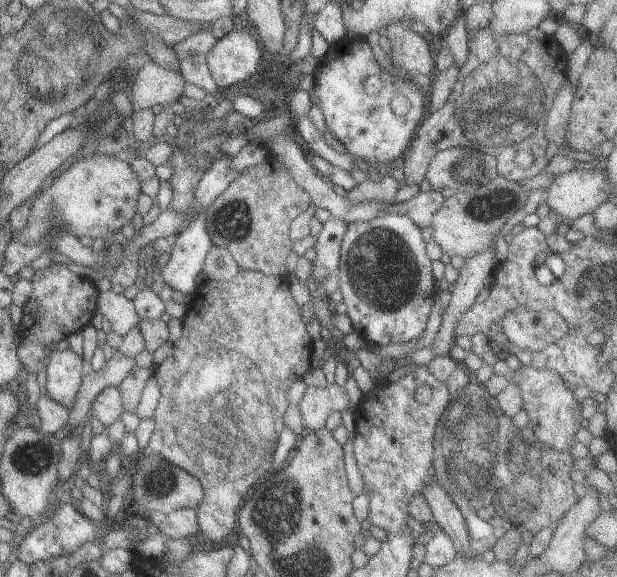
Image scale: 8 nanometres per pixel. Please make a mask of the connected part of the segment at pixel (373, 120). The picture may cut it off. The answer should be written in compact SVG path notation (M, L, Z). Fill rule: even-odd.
M345 38L331 48L312 74L315 84L312 85L310 103L321 110L327 130L347 153L380 164L390 164L402 155L425 116L422 89L414 82L406 82L384 72L364 38ZM369 75L378 75L381 80L380 90L374 94L366 94L361 85Z

